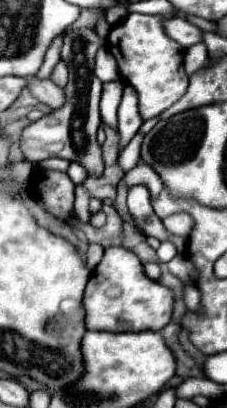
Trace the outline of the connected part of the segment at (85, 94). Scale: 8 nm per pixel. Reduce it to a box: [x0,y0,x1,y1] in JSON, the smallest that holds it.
[20,26,106,174]

